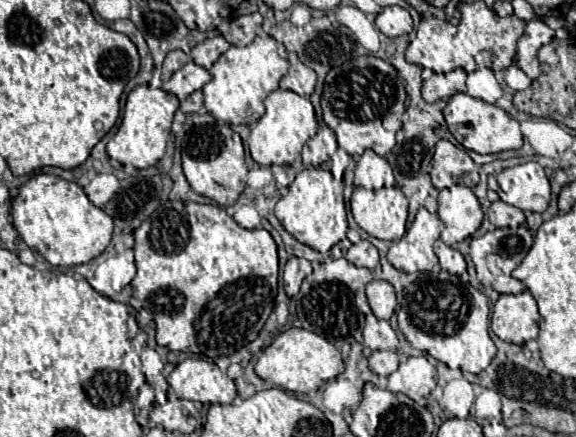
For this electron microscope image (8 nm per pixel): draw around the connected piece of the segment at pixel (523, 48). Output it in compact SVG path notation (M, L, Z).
M530 20L522 38L518 40L518 66L534 80L542 74L538 50L554 38L554 30L542 20Z

